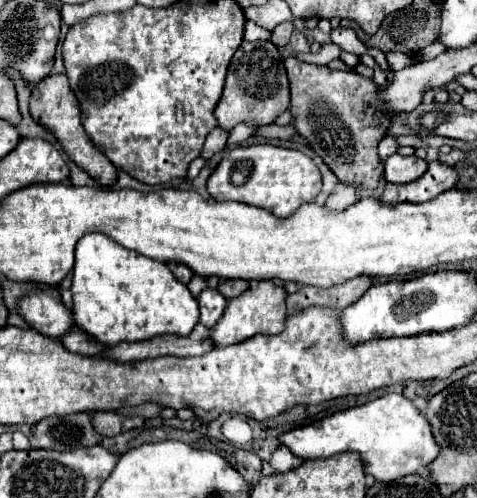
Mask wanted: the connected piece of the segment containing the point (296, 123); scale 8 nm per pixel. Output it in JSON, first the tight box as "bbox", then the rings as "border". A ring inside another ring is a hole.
{"bbox":[284,56,390,188],"border":[[[288,56],[284,60],[288,80],[290,80],[290,112],[292,124],[298,134],[306,140],[306,144],[326,162],[326,166],[336,174],[342,184],[360,186],[360,188],[376,188],[380,178],[384,176],[384,162],[378,156],[378,142],[388,134],[390,128],[390,112],[382,112],[376,104],[378,86],[372,78],[364,78],[350,70],[330,70],[326,66],[300,62],[296,56]]]}

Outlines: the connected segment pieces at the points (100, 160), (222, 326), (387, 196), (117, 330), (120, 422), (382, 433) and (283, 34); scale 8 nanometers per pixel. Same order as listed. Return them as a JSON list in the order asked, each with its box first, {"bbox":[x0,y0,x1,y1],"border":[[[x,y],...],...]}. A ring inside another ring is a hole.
[{"bbox":[30,74,118,188],"border":[[[52,74],[52,76],[46,76],[34,84],[32,98],[30,98],[30,114],[36,122],[46,126],[50,132],[54,132],[54,136],[62,144],[64,152],[68,154],[68,158],[76,166],[80,166],[86,174],[90,174],[100,186],[108,188],[108,186],[116,184],[116,178],[118,178],[116,166],[92,144],[88,134],[84,132],[84,126],[80,120],[80,106],[78,106],[74,92],[70,90],[66,74]]]},{"bbox":[212,280,286,346],"border":[[[262,280],[256,286],[248,288],[240,296],[228,300],[226,312],[222,314],[222,320],[212,328],[212,340],[216,346],[230,346],[238,344],[254,334],[280,334],[286,326],[286,290],[282,284],[276,284],[272,280]]]},{"bbox":[382,162,458,204],"border":[[[430,162],[426,174],[410,184],[386,184],[382,202],[396,204],[396,202],[428,202],[436,198],[440,192],[454,188],[458,182],[458,170],[454,166],[442,162]]]},{"bbox":[72,234,198,346],"border":[[[86,234],[76,244],[76,262],[74,262],[74,278],[72,278],[72,294],[74,294],[74,318],[76,326],[94,336],[98,342],[106,346],[116,346],[120,342],[138,342],[148,340],[160,334],[178,334],[186,336],[198,324],[198,300],[190,294],[188,286],[178,282],[170,268],[160,260],[150,260],[138,252],[130,252],[122,248],[114,240],[102,234]]]},{"bbox":[92,412,144,436],"border":[[[96,412],[92,416],[92,424],[102,436],[116,436],[120,432],[140,428],[144,420],[140,416],[118,416],[118,412]]]},{"bbox":[278,392,438,482],"border":[[[394,392],[284,432],[278,440],[302,460],[336,456],[340,452],[358,452],[364,472],[380,482],[392,482],[402,476],[416,474],[416,470],[428,466],[438,456],[438,444],[434,444],[426,416],[418,412],[408,398]]]},{"bbox":[270,22,292,46],"border":[[[282,22],[282,24],[278,24],[270,34],[272,34],[270,40],[272,40],[276,46],[286,46],[288,40],[290,40],[290,36],[292,36],[292,22]]]}]

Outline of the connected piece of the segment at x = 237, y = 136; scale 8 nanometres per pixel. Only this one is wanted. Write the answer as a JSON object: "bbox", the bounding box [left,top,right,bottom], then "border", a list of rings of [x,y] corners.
{"bbox":[230,124,256,146],"border":[[[238,124],[232,132],[230,132],[230,144],[234,146],[234,144],[238,144],[238,142],[242,142],[242,140],[246,140],[246,138],[250,138],[252,136],[252,132],[256,130],[256,126],[248,126],[248,124]]]}

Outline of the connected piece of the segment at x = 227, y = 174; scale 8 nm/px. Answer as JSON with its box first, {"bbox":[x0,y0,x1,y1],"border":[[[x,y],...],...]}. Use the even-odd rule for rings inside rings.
{"bbox":[208,144,322,218],"border":[[[272,144],[232,148],[218,164],[218,170],[214,170],[208,178],[208,192],[214,200],[234,200],[248,206],[258,206],[270,210],[278,218],[286,218],[298,206],[314,202],[320,188],[322,176],[312,158],[308,158],[304,152]]]}

